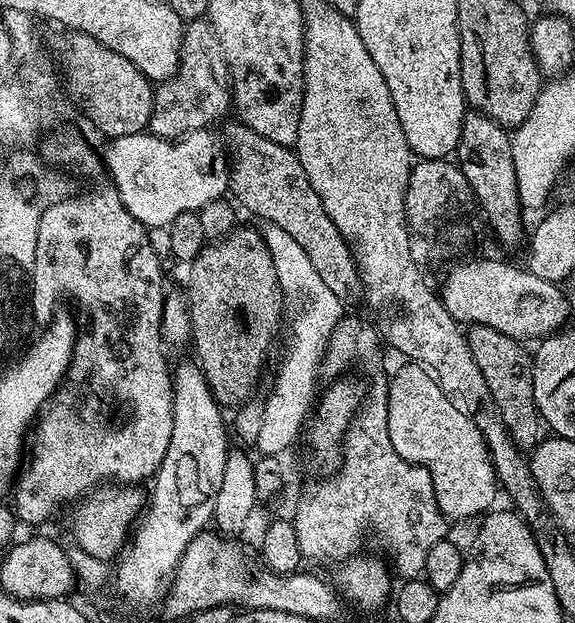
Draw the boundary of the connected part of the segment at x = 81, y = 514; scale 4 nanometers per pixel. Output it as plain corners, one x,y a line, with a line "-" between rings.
105,484
84,495
71,507
72,510
72,534
76,537
75,545
86,551
97,563
104,564
107,558
115,559
125,549
130,535
146,506
146,494
132,484

